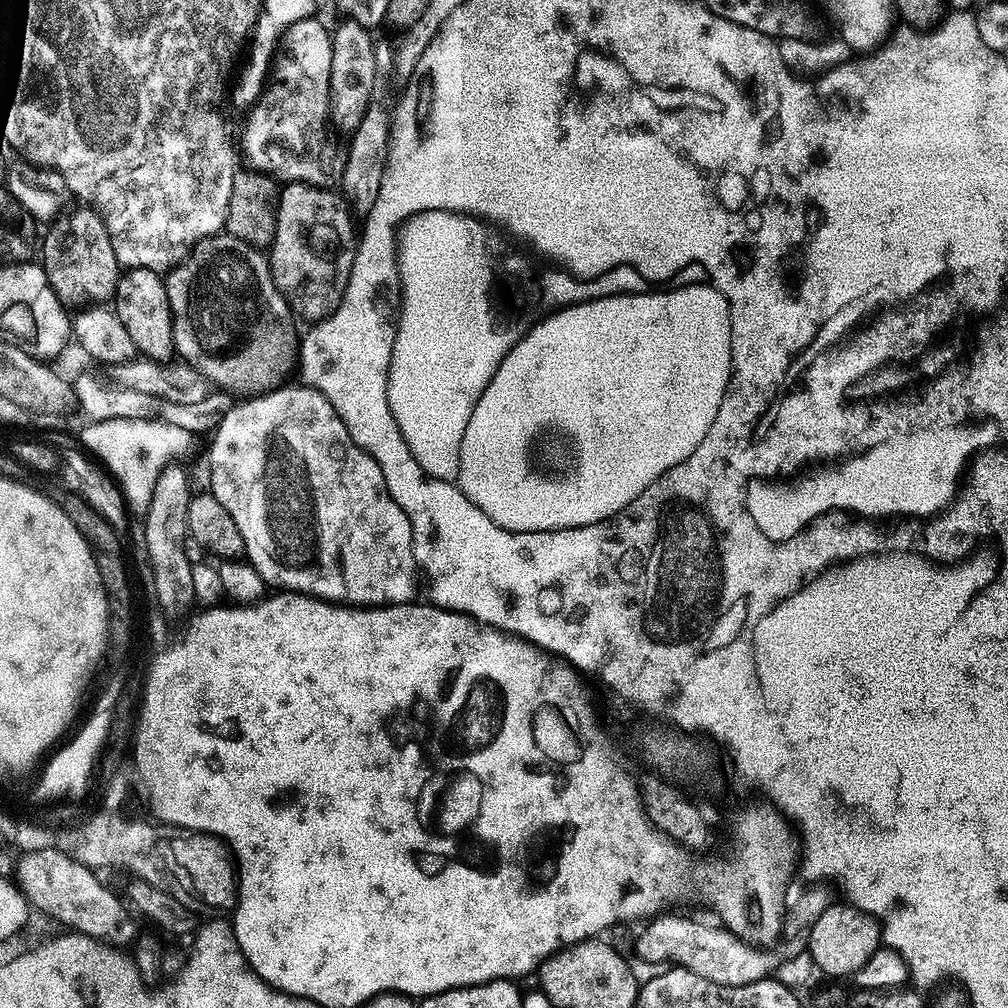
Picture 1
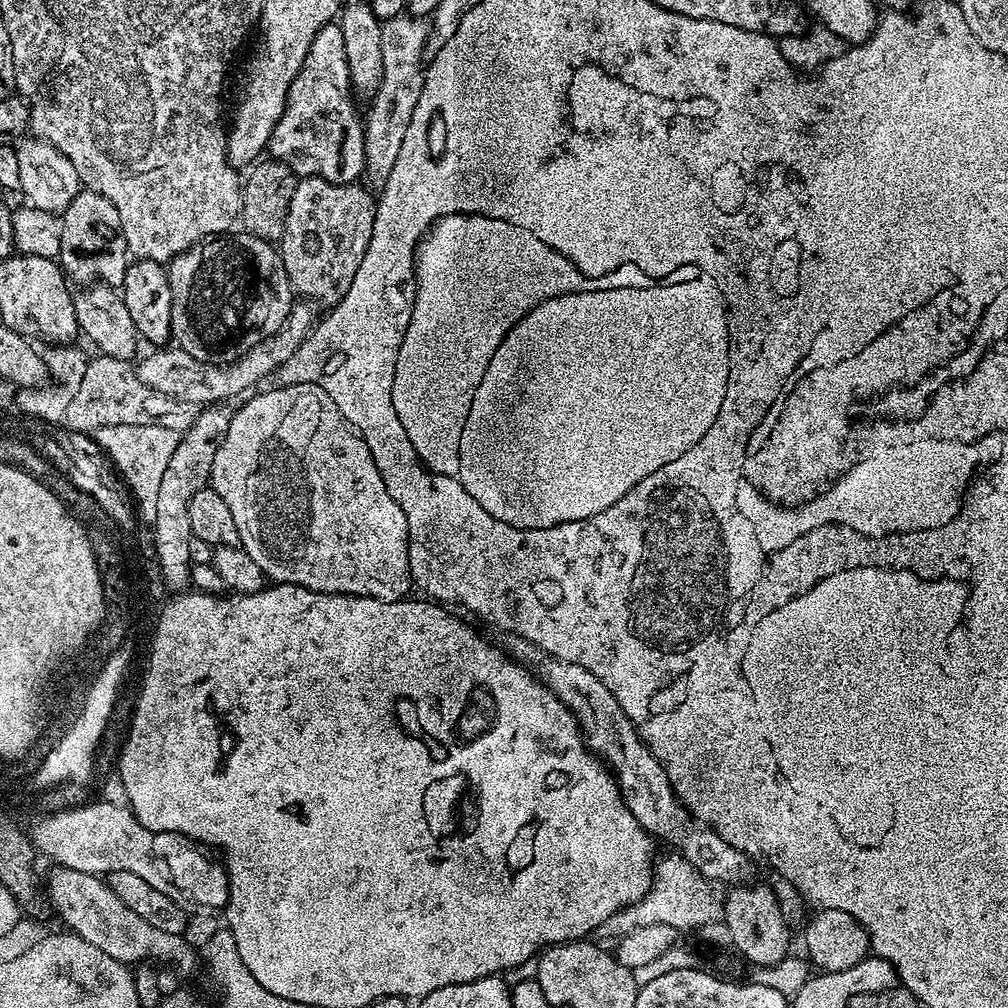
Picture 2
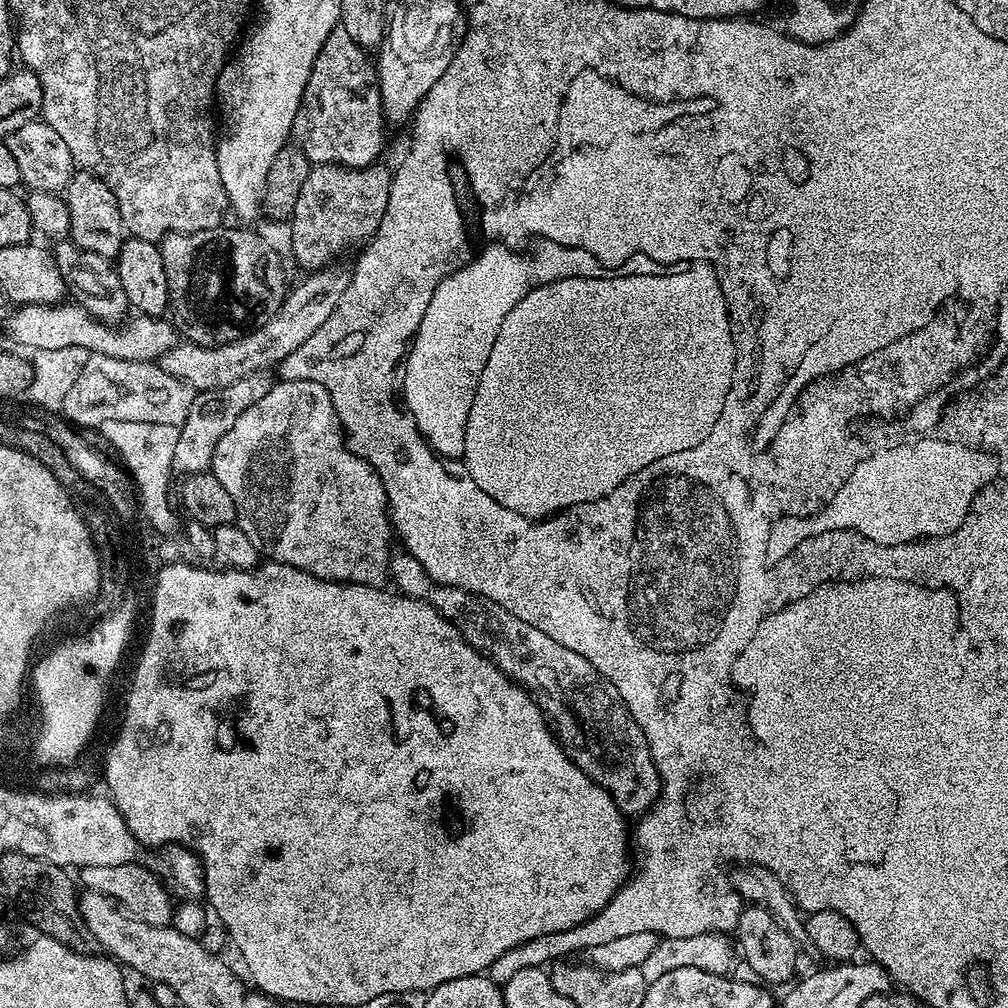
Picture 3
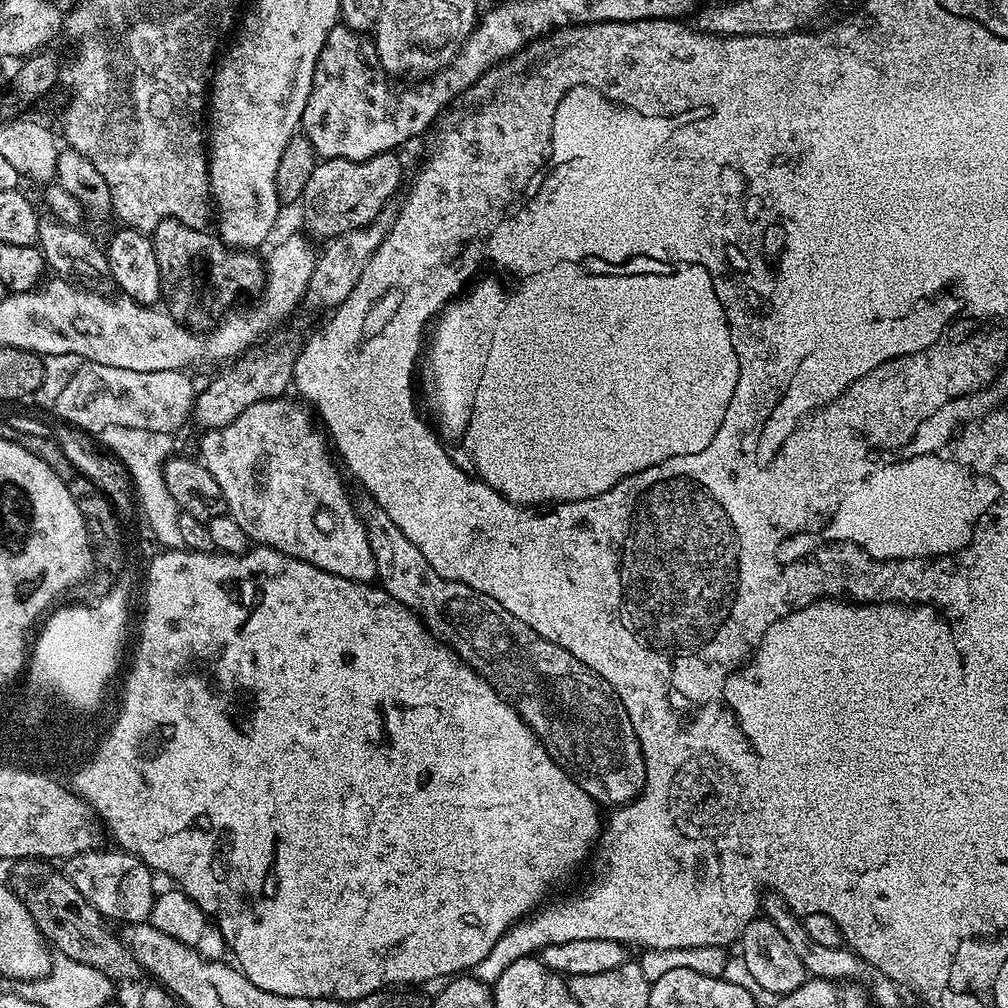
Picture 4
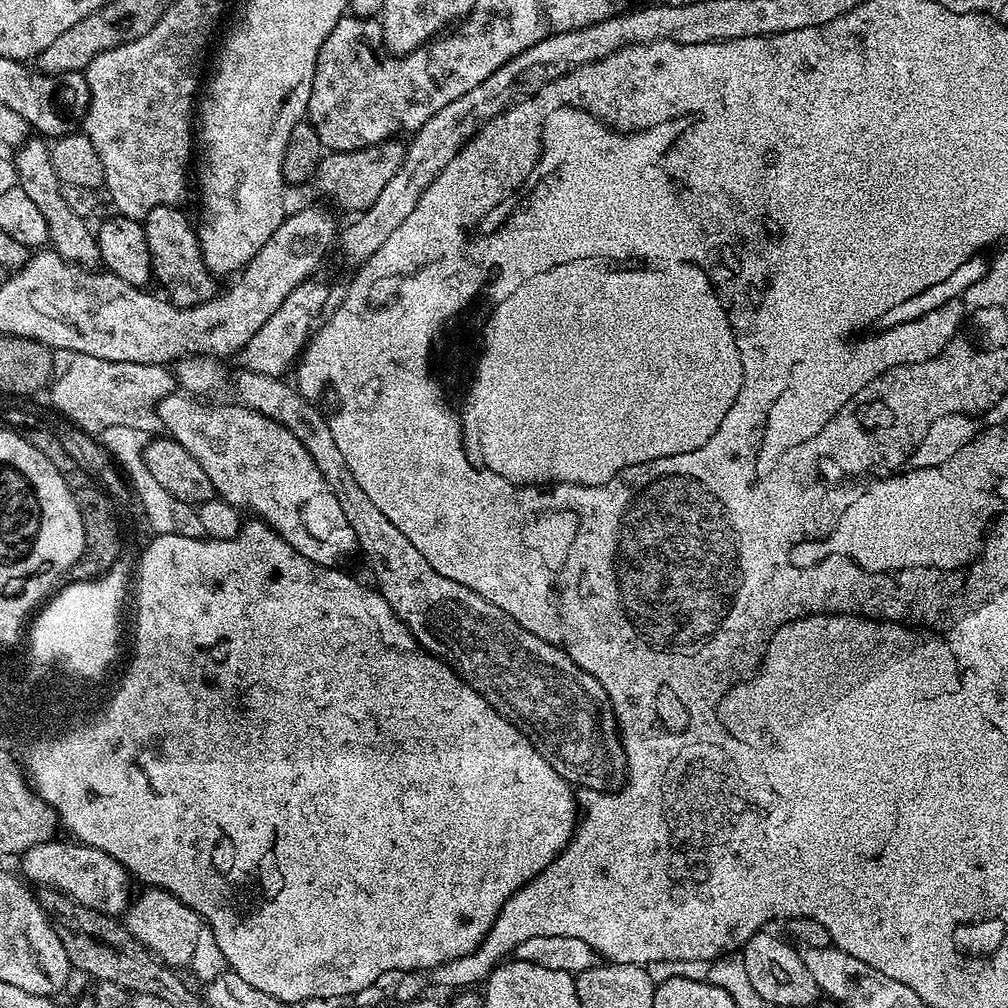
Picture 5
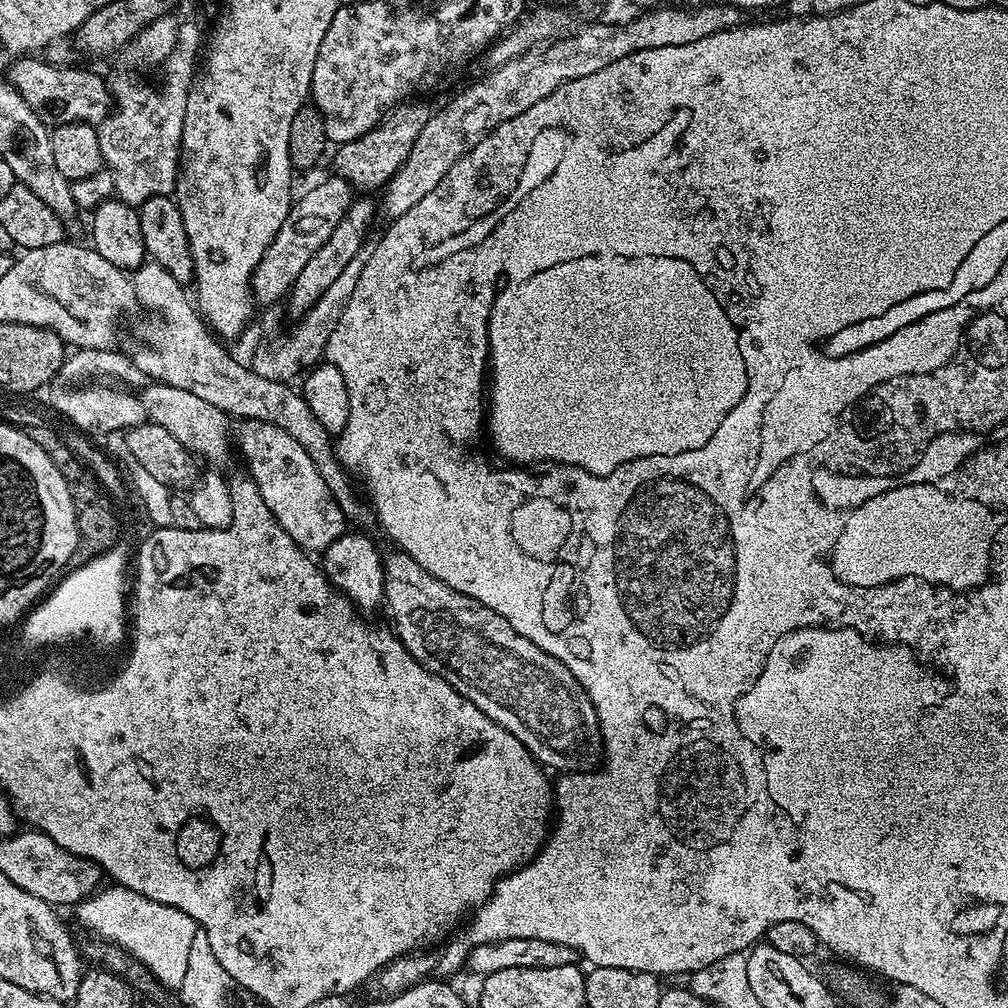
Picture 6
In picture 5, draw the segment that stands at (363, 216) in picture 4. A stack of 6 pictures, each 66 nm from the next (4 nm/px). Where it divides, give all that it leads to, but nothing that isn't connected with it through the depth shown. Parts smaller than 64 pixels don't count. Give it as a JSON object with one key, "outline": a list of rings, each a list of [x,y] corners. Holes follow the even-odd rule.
{"outline":[[[389,138],[383,144],[375,144],[362,150],[328,152],[324,155],[322,162],[318,166],[314,177],[314,184],[317,184],[342,211],[352,212],[351,214],[364,212],[370,206],[374,206],[374,200],[378,198],[378,194],[382,194],[382,190],[386,187],[386,182],[390,182],[390,178],[394,178],[394,174],[398,174],[398,166],[402,166],[405,145],[403,143],[399,144],[398,141],[399,139]]]}

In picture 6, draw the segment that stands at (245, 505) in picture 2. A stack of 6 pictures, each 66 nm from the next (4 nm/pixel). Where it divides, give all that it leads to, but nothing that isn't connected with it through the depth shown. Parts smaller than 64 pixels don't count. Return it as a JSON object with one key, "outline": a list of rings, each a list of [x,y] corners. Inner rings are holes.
{"outline":[[[159,382],[147,385],[145,392],[139,393],[144,404],[144,415],[151,423],[162,426],[162,430],[170,430],[182,446],[186,446],[197,457],[205,456],[208,460],[220,460],[228,452],[228,413],[218,410],[218,406],[210,406],[210,402],[190,394],[190,390],[178,390],[178,386],[170,386]],[[245,420],[240,428],[240,452],[244,455],[247,475],[262,490],[262,498],[266,506],[278,518],[282,530],[298,542],[298,546],[309,554],[323,553],[344,535],[346,521],[340,508],[328,492],[326,482],[322,482],[322,474],[310,462],[306,450],[273,424],[264,424],[261,420]]]}

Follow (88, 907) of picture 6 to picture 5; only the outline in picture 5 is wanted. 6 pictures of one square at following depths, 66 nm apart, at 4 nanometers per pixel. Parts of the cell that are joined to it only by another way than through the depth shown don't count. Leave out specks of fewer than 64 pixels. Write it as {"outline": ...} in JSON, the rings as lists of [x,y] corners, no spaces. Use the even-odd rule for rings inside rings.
{"outline":[[[151,887],[144,890],[144,894],[138,895],[131,901],[124,914],[124,925],[129,933],[140,944],[143,944],[153,955],[156,955],[163,963],[169,967],[183,968],[187,967],[193,958],[194,950],[198,946],[198,937],[204,927],[203,919],[193,910],[186,906],[175,895],[170,892],[162,891],[157,887]]]}

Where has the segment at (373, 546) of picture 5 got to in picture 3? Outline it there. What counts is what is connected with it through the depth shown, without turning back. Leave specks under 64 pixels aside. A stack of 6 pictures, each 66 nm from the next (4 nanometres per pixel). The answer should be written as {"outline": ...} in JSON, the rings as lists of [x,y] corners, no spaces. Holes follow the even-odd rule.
{"outline":[[[400,550],[393,555],[390,565],[390,580],[403,595],[423,598],[427,603],[435,606],[438,614],[442,614],[462,634],[462,638],[471,648],[477,648],[481,654],[488,657],[497,668],[508,675],[509,680],[519,684],[540,707],[540,711],[550,721],[554,735],[560,742],[561,748],[568,753],[568,757],[576,763],[578,770],[582,770],[598,786],[602,786],[612,797],[617,808],[628,818],[639,818],[645,812],[651,812],[660,797],[660,780],[648,780],[648,776],[660,776],[658,770],[652,772],[654,758],[650,754],[650,746],[646,742],[644,733],[638,726],[636,718],[622,702],[618,690],[590,666],[582,654],[574,654],[574,650],[566,650],[560,642],[554,642],[548,634],[542,634],[533,626],[532,622],[522,622],[514,618],[506,610],[473,592],[466,592],[461,588],[451,588],[445,584],[434,584],[426,574],[424,567],[406,550]]]}

